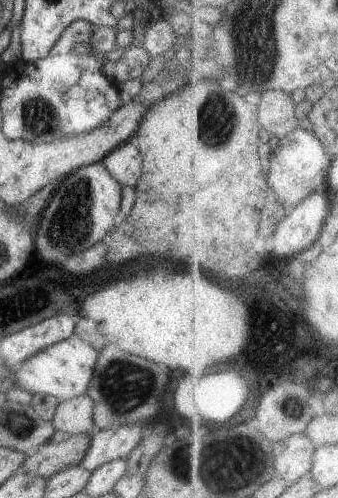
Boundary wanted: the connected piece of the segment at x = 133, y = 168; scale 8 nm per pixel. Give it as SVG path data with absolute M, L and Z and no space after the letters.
M131 140L110 151L101 162L122 186L135 187L142 177L142 155Z

